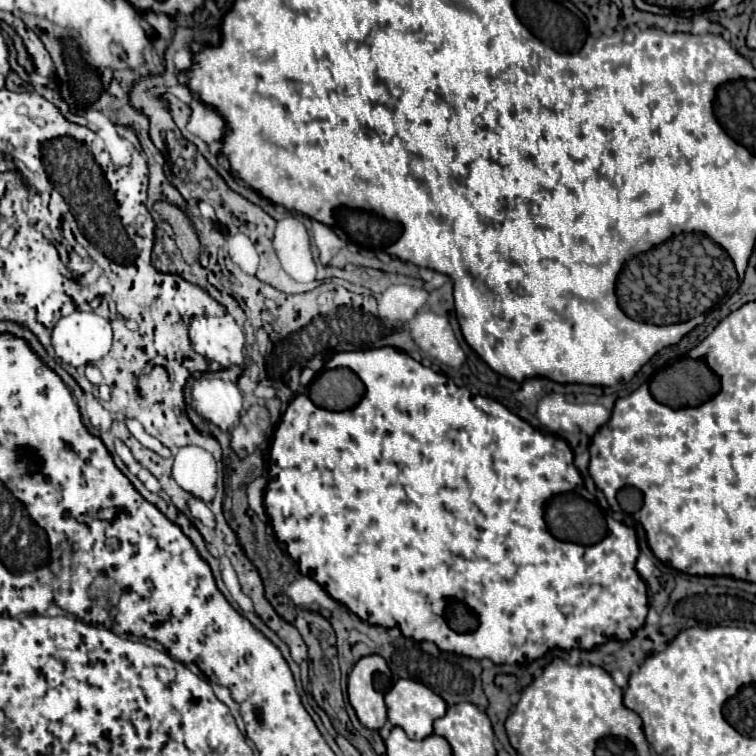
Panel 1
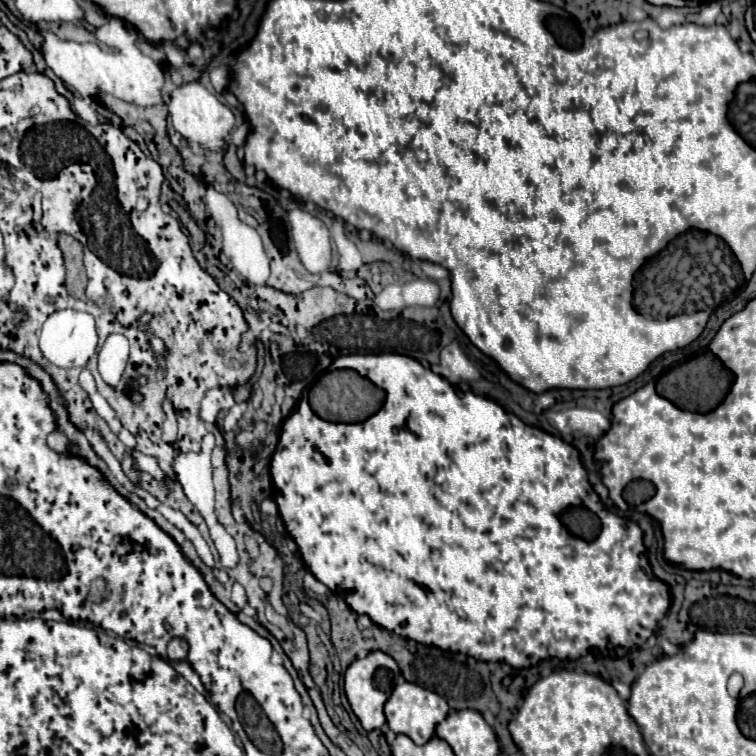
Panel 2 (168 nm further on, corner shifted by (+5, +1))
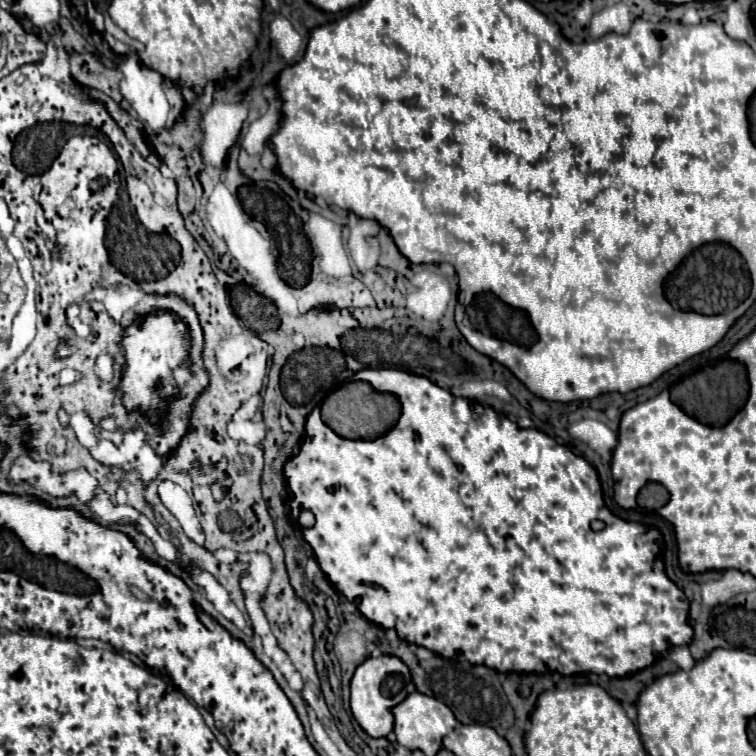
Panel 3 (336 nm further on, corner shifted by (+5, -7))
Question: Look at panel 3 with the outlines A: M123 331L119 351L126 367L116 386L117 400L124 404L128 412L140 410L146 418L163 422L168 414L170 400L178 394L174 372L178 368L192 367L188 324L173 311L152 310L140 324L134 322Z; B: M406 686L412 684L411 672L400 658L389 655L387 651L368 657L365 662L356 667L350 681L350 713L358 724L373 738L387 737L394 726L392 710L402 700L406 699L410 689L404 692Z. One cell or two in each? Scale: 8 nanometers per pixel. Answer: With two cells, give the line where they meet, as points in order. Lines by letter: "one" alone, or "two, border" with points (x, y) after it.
A: one
B: one

